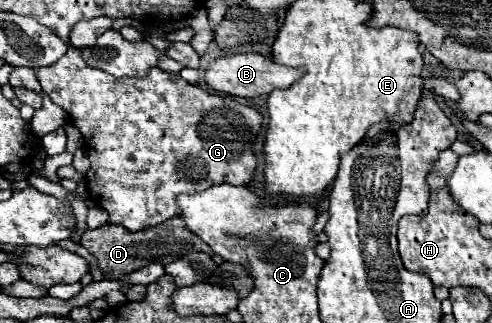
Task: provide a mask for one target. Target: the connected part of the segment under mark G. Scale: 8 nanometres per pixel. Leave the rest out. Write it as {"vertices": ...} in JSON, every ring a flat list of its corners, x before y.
{"vertices":[[70,47,60,61,38,67,36,77,50,99,68,113,74,127,82,133,84,151,90,159,86,173,88,197,94,205,108,211,108,223,124,225,128,231,140,231,178,215,174,201,178,193,198,193,216,183,246,185,252,179,256,167,252,139,260,131,262,115,232,97,212,95,184,81,178,73,162,71,160,67,152,67,144,77,116,79,100,69,88,67,76,47]]}

